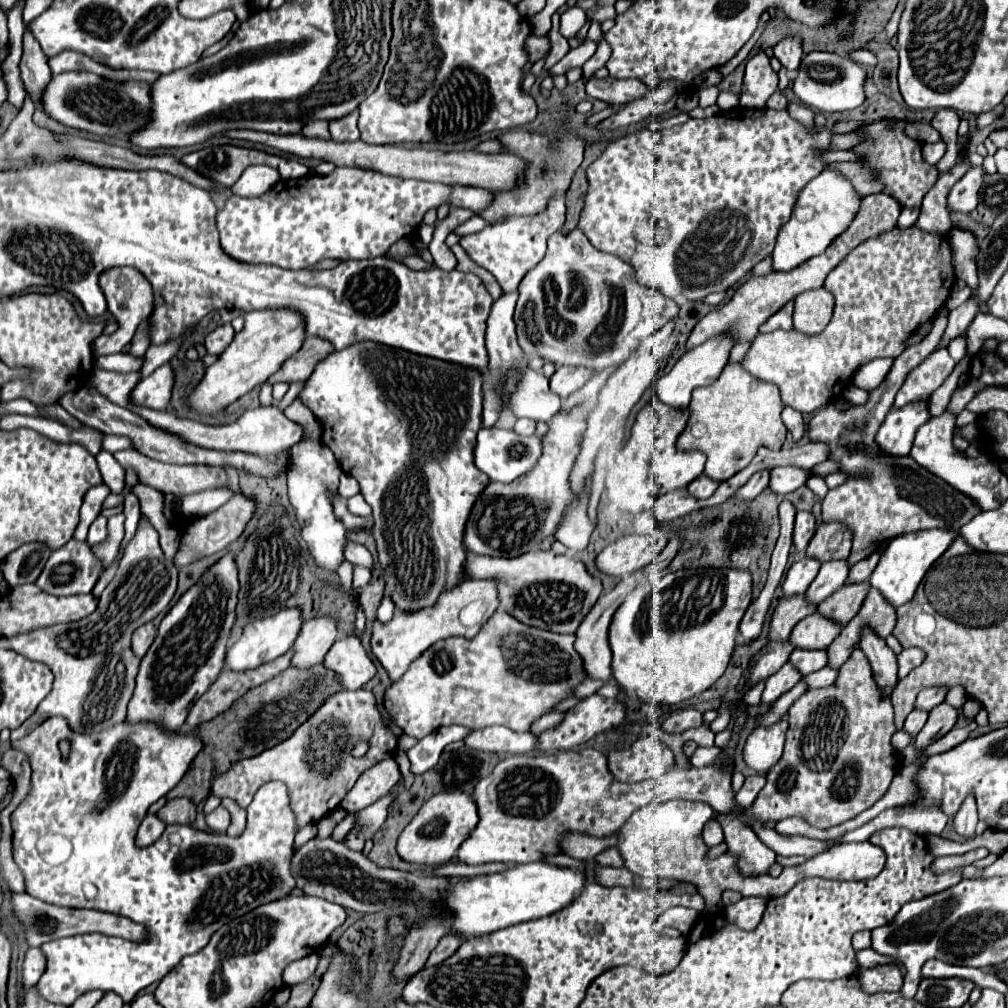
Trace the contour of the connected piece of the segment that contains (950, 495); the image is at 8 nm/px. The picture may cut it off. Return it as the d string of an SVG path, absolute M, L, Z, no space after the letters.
M937 317L931 333L921 343L907 347L895 359L887 381L883 381L883 385L875 391L869 391L865 405L847 405L847 409L841 409L837 401L831 401L813 415L807 427L809 441L827 445L829 459L837 461L839 471L847 473L847 481L825 495L823 521L837 521L853 531L853 549L849 555L851 563L869 557L875 553L873 549L879 543L895 535L921 529L959 531L959 527L969 523L981 511L979 505L975 505L965 493L959 493L955 487L923 469L913 457L891 457L889 453L881 453L875 445L875 433L891 411L899 385L903 385L907 373L915 365L937 349L945 327L947 319Z

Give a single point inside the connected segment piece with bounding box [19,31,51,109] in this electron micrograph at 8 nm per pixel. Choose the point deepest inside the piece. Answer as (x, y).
(35, 73)

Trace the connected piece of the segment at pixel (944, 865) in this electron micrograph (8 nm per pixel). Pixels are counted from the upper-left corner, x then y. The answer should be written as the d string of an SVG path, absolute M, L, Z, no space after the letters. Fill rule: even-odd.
M982 847L963 855L935 857L933 863L931 863L931 871L935 871L935 873L945 873L945 871L951 871L951 869L964 867L978 859L984 858L987 853L989 853L989 851Z

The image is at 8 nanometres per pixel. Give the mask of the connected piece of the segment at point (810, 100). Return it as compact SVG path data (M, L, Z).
M813 51L803 55L797 77L793 81L793 93L809 107L821 113L831 113L831 111L849 111L859 107L865 101L863 93L863 81L865 81L865 69L857 65L855 61L835 55L835 53L825 53L825 51Z

